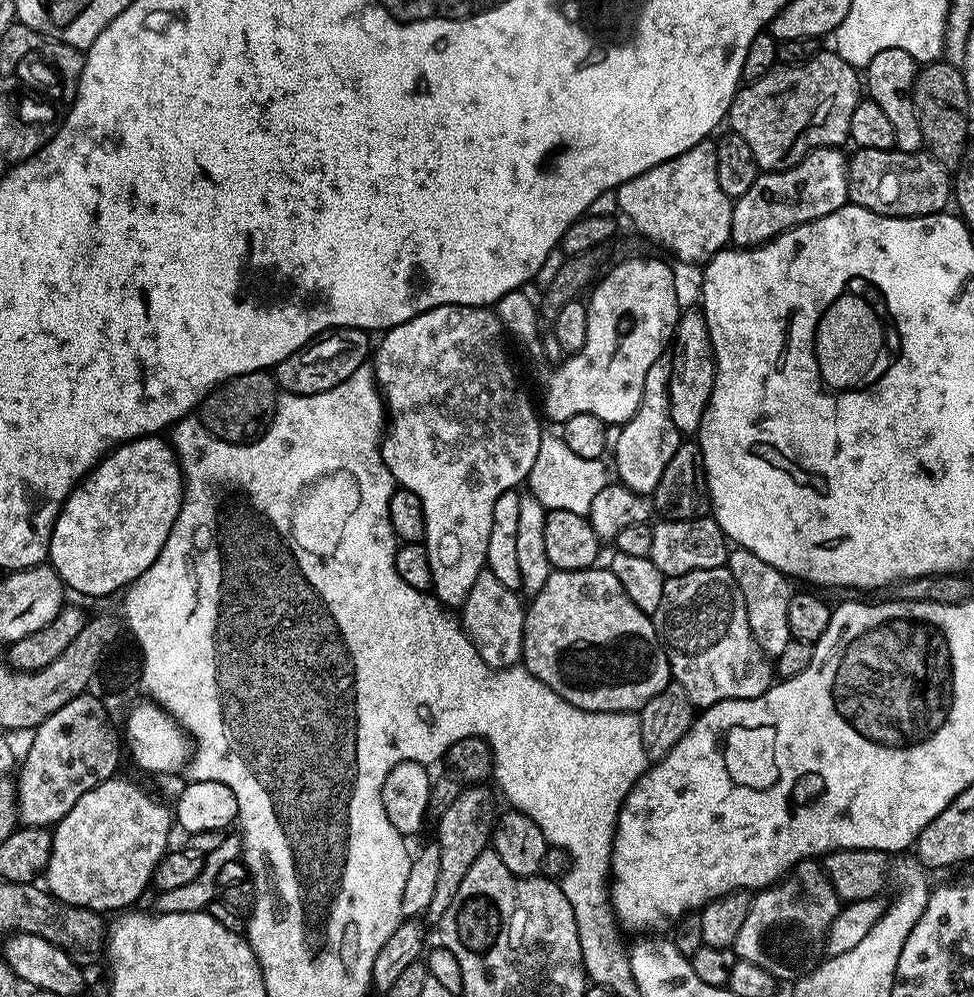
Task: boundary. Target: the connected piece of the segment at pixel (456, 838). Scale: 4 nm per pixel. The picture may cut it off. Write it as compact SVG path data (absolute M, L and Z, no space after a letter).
M464 786L453 804L446 811L439 813L440 821L436 824L436 836L434 836L440 851L438 883L426 913L427 919L432 919L432 922L440 921L446 914L450 902L454 902L454 894L458 894L458 886L462 886L462 878L466 878L466 870L474 866L474 858L489 851L492 830L498 819L498 807L496 808L496 800L492 797L493 789L489 788Z

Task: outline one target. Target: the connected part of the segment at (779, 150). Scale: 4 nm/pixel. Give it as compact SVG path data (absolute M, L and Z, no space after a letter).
M821 50L817 52L816 55L810 57L804 64L780 64L777 67L771 68L762 78L745 83L743 87L737 91L736 97L733 98L726 120L729 125L732 123L732 126L730 126L731 131L746 140L746 146L750 146L750 151L754 154L760 170L764 172L782 172L786 168L793 168L803 156L808 155L808 153L815 150L815 148L840 148L841 145L843 145L843 140L847 141L849 139L850 117L854 115L854 106L858 106L858 102L861 99L861 73L853 68L851 64L846 63L841 56L837 56L835 51L828 50L827 52L827 50Z

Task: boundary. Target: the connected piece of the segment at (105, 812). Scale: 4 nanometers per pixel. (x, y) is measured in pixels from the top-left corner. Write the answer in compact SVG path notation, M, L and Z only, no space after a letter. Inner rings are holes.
M113 778L94 786L75 802L70 810L51 829L52 849L46 869L47 891L63 904L73 904L79 908L90 908L101 914L128 910L132 904L152 884L158 862L169 851L168 839L174 832L174 812L160 800L155 800L144 788L139 788L132 780Z

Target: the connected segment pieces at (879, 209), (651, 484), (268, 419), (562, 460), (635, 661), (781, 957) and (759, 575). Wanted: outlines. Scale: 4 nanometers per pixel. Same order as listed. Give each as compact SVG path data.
M856 148L853 153L848 160L848 198L851 203L883 216L933 216L949 207L954 184L949 169L933 156L923 151L897 152L890 148Z
M665 354L650 366L646 373L646 386L642 386L642 402L638 410L619 429L614 436L614 452L616 448L616 472L619 483L630 490L645 494L655 493L658 478L662 478L662 470L666 470L666 462L674 458L674 450L682 443L682 433L674 426L670 418L670 402L668 401L668 383L671 378L671 355Z
M271 371L251 372L230 378L200 401L198 418L214 438L231 444L250 444L272 425L276 413L278 385Z
M541 435L538 458L534 458L534 466L526 481L527 491L538 498L546 510L570 510L570 514L587 516L595 496L610 483L610 472L608 476L604 463L603 459L578 458L559 435Z
M593 566L582 570L570 570L569 572L553 570L550 578L546 578L546 586L542 586L542 590L534 593L531 597L532 604L530 600L524 613L522 664L530 674L534 674L534 678L538 678L546 686L550 686L550 690L554 690L554 694L558 694L563 700L570 702L570 706L578 706L587 712L639 713L640 709L646 706L646 702L650 702L650 698L654 698L663 688L667 688L669 684L673 683L670 662L666 658L664 647L660 645L653 617L647 612L638 610L638 606L634 606L634 602L630 602L626 590L622 590L622 582L618 582L618 578L614 578L612 571L607 567L600 567Z
M812 858L801 860L779 882L770 888L757 891L752 896L750 914L746 914L746 922L738 934L734 951L739 959L754 962L754 966L762 966L762 970L766 970L771 976L779 977L781 981L788 979L791 981L792 971L811 954L812 944L819 945L827 937L830 926L841 907L840 895L834 890L823 867Z
M739 546L729 551L726 566L746 604L746 618L750 622L750 630L754 634L756 645L769 658L782 654L782 650L786 650L786 646L793 639L790 626L786 622L786 609L790 606L790 598L794 591L793 585L788 585L791 584L789 577L774 566L770 566L770 562L762 562L758 554Z

